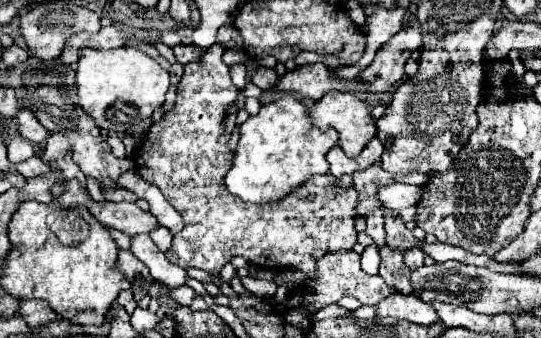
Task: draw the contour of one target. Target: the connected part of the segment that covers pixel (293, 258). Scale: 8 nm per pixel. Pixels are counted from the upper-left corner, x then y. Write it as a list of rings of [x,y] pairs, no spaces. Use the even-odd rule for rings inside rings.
[[[214,43],[200,61],[188,63],[184,67],[184,75],[178,83],[178,97],[176,105],[170,113],[162,117],[158,125],[152,125],[150,131],[146,133],[144,141],[134,153],[136,161],[136,171],[138,175],[156,185],[162,195],[168,199],[168,203],[182,215],[184,219],[184,229],[174,235],[172,247],[166,251],[166,257],[172,263],[178,263],[184,269],[204,269],[210,273],[220,273],[220,269],[234,257],[242,255],[248,263],[260,267],[260,269],[270,269],[270,271],[284,271],[284,269],[298,269],[302,271],[308,279],[316,277],[316,267],[318,259],[314,257],[314,251],[322,249],[326,253],[336,253],[340,249],[350,251],[356,243],[356,227],[354,221],[358,217],[356,205],[358,205],[358,191],[354,187],[344,189],[336,185],[336,177],[326,173],[326,175],[316,175],[314,179],[308,179],[306,183],[294,187],[290,195],[270,201],[264,205],[256,203],[246,203],[238,197],[234,197],[226,185],[224,185],[224,173],[230,171],[232,161],[234,161],[234,151],[230,151],[228,143],[222,143],[220,137],[226,133],[224,117],[226,117],[226,107],[236,101],[238,89],[230,81],[230,67],[222,61],[226,47],[220,43]]]

